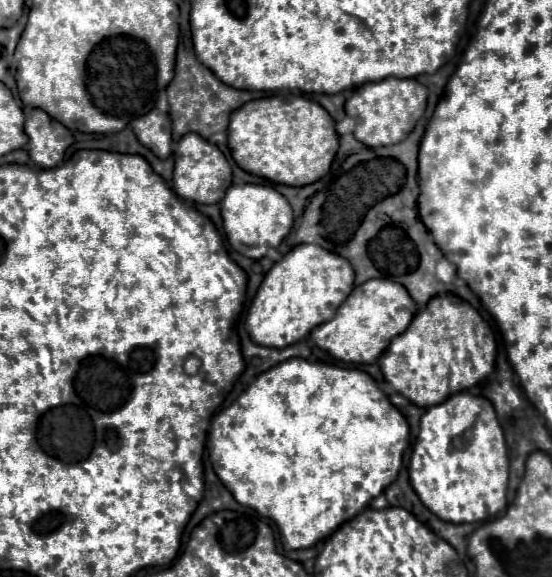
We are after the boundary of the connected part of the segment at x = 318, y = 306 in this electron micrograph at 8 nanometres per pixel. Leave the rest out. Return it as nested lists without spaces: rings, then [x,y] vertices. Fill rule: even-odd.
[[[299,244],[283,260],[275,262],[263,278],[247,312],[247,332],[261,346],[285,348],[305,338],[317,324],[333,318],[335,310],[351,294],[353,282],[355,272],[347,258],[315,244]]]

